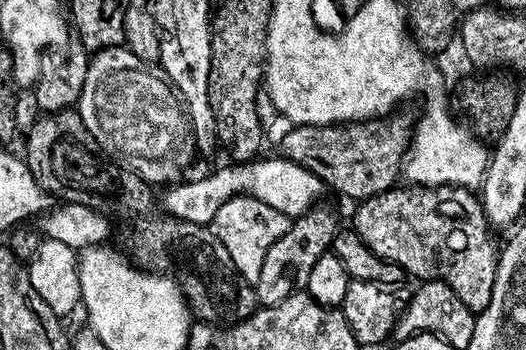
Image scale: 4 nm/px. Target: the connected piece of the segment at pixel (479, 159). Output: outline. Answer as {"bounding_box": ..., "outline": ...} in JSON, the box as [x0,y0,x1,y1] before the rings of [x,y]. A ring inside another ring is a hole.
{"bounding_box":[402,98,490,190],"outline":[[[430,98],[428,110],[416,125],[416,134],[410,137],[410,148],[402,165],[403,180],[425,187],[450,185],[475,190],[488,172],[490,153],[485,142],[475,136],[471,128],[461,125],[444,110],[442,98]]]}

